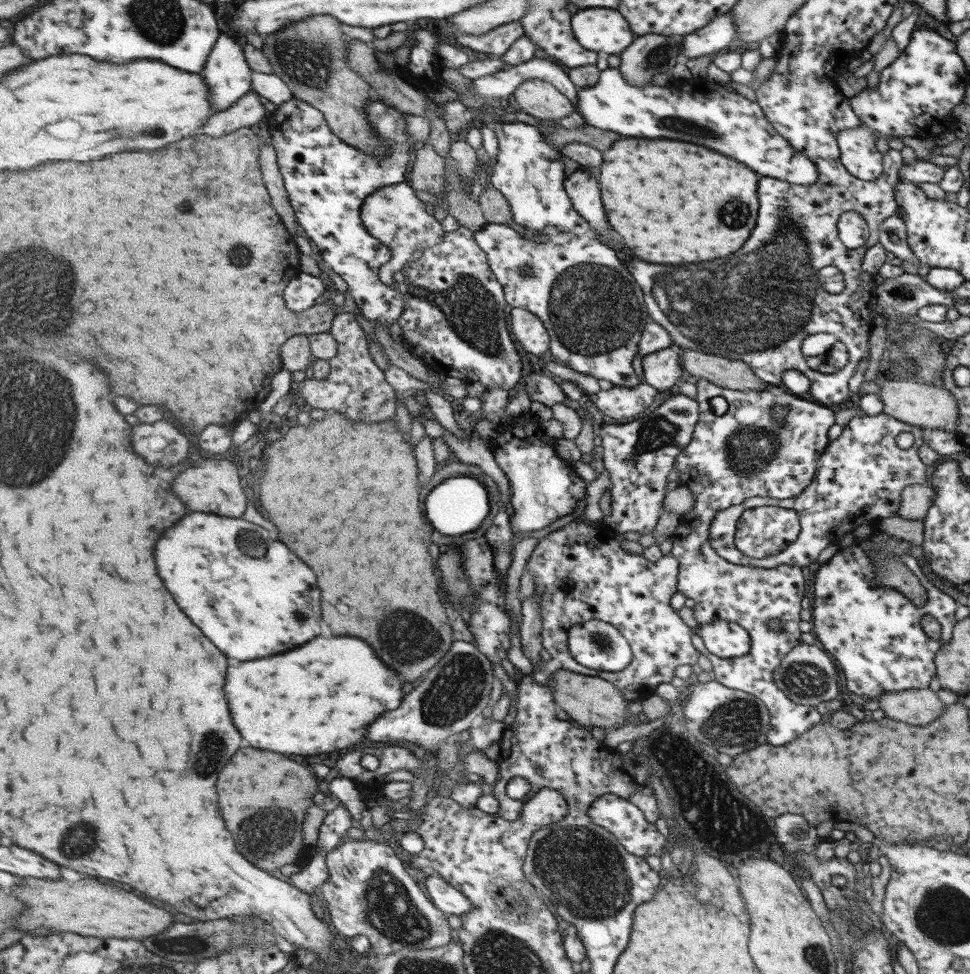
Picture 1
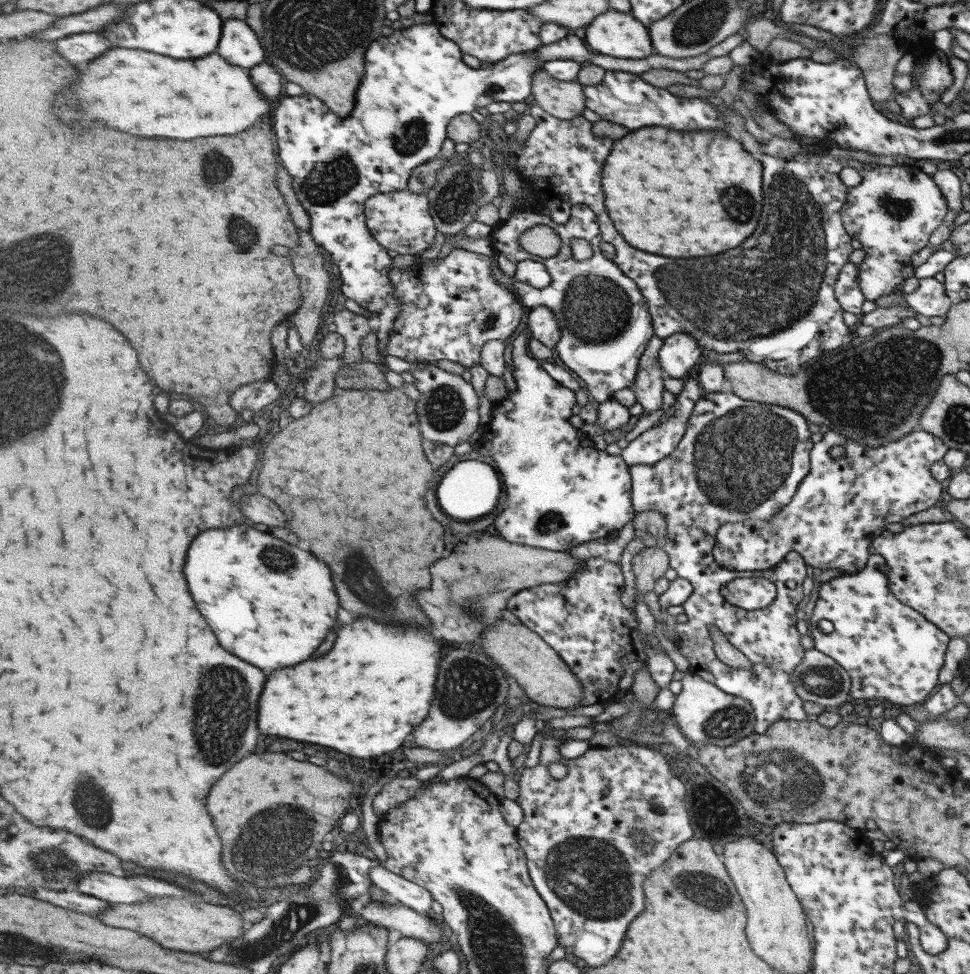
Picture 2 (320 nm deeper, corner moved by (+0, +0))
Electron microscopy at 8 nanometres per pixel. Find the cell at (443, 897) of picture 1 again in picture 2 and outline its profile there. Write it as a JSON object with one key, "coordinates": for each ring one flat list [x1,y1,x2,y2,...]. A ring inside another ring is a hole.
{"coordinates":[[376,866,371,870,372,885,388,892,392,898,404,906,419,913,426,913,431,910,431,904,435,900,429,890,419,884,405,879,399,874,390,872,383,866]]}

